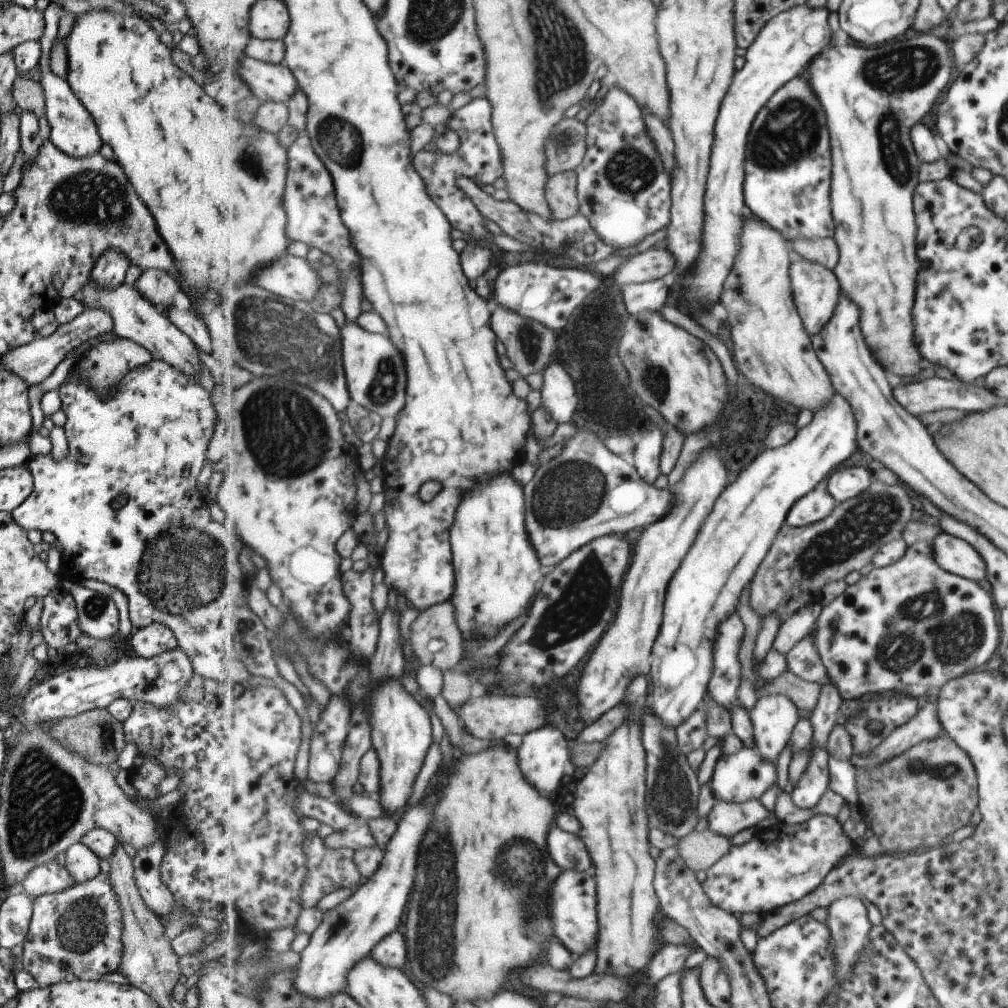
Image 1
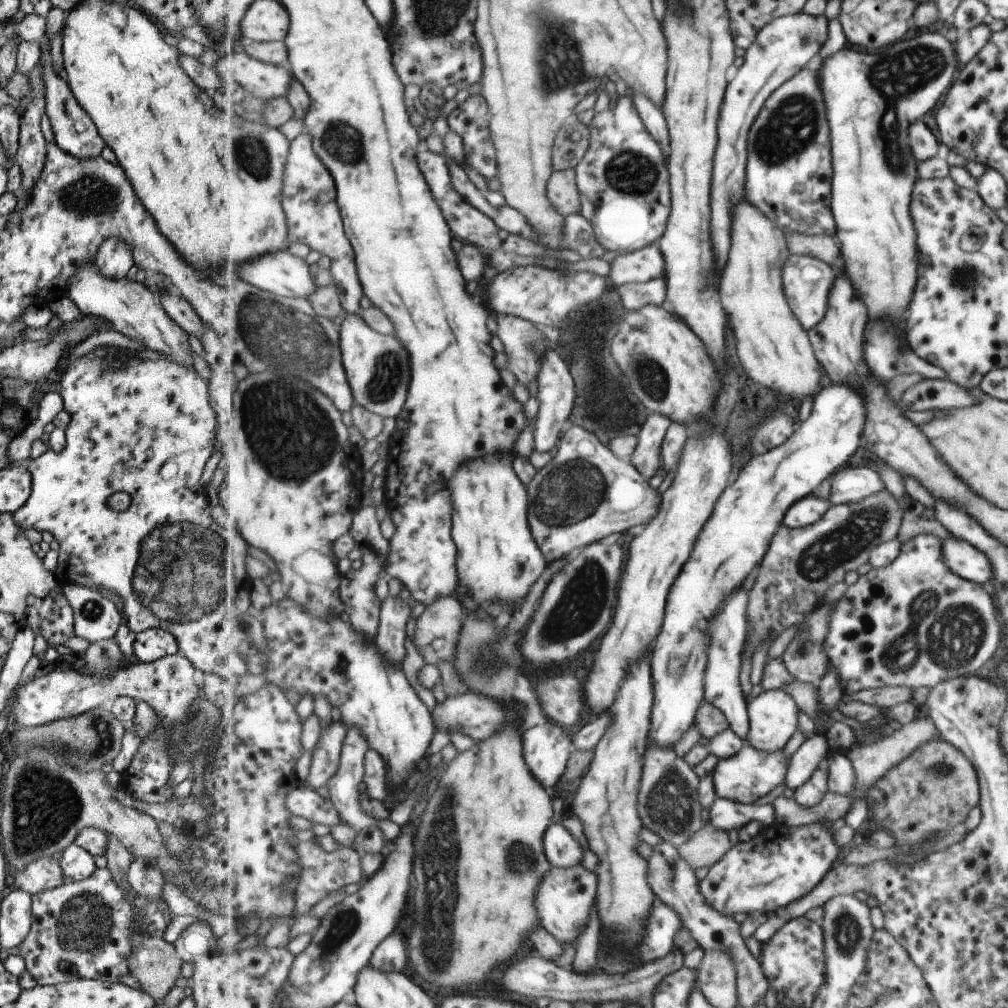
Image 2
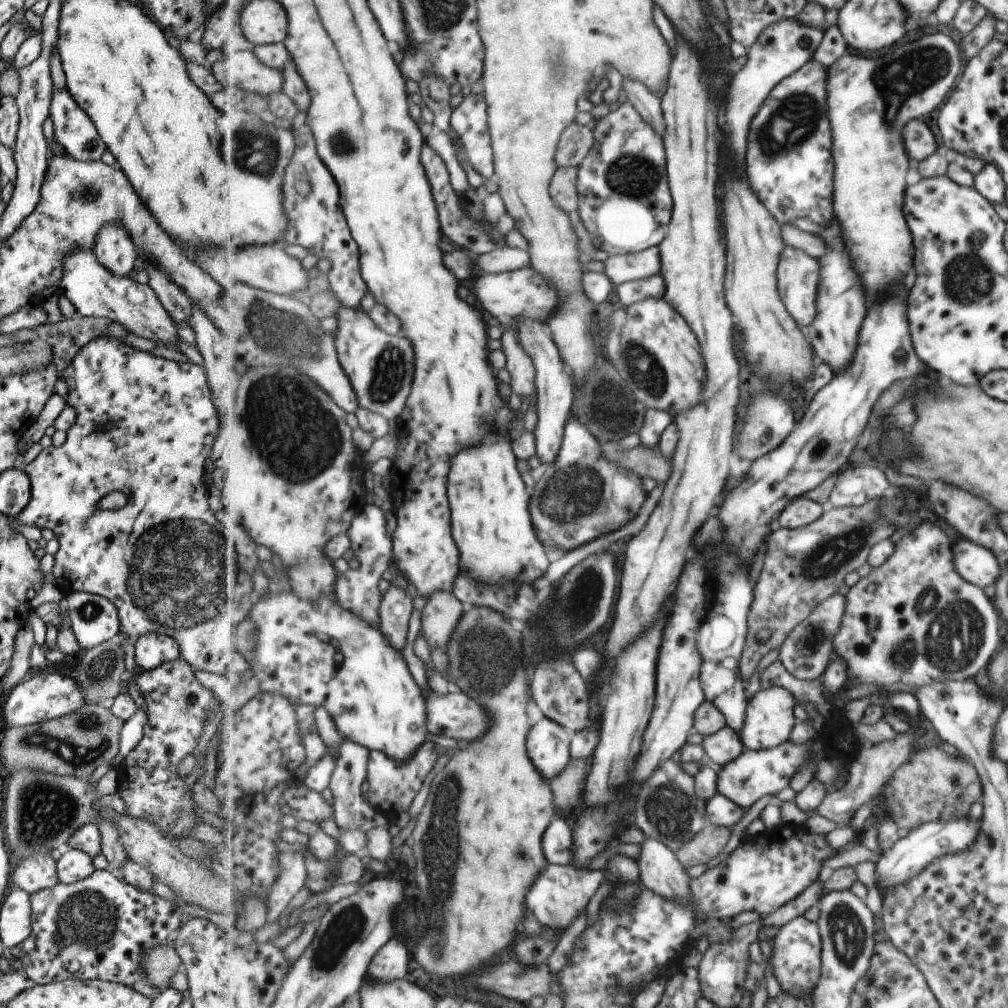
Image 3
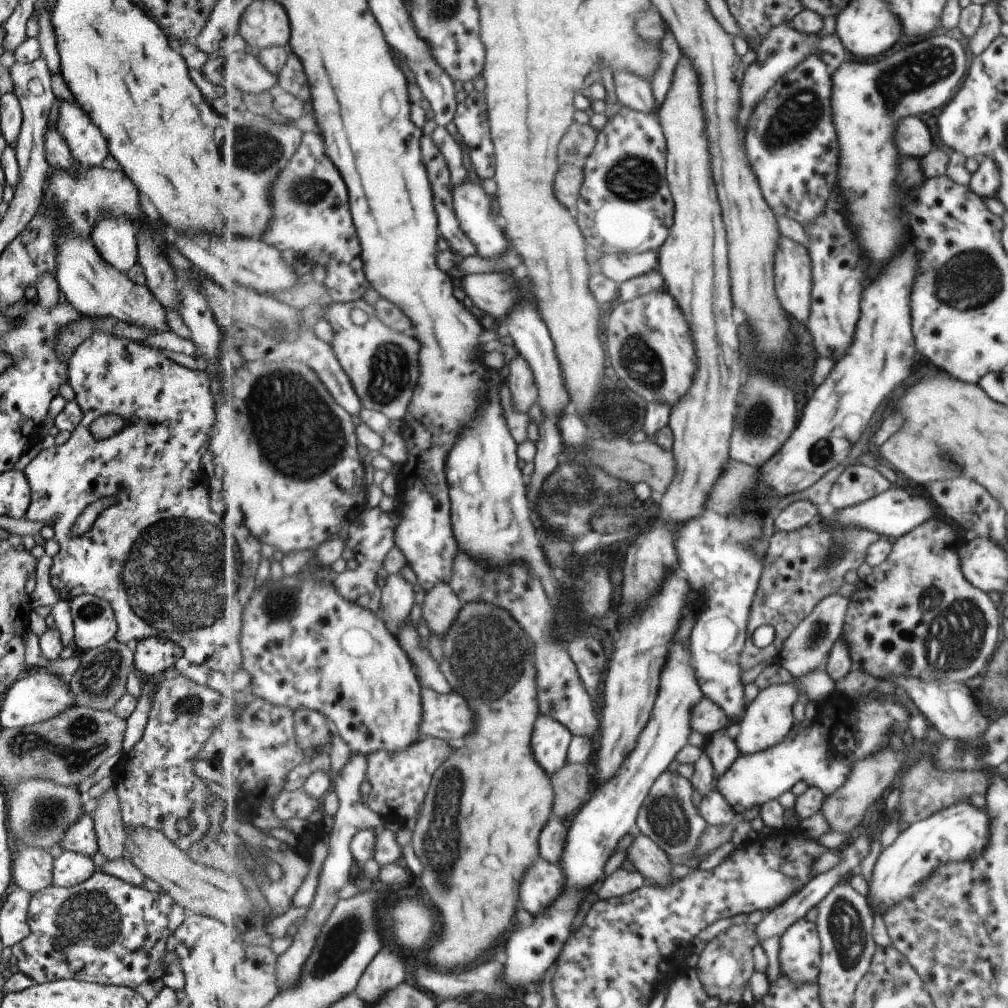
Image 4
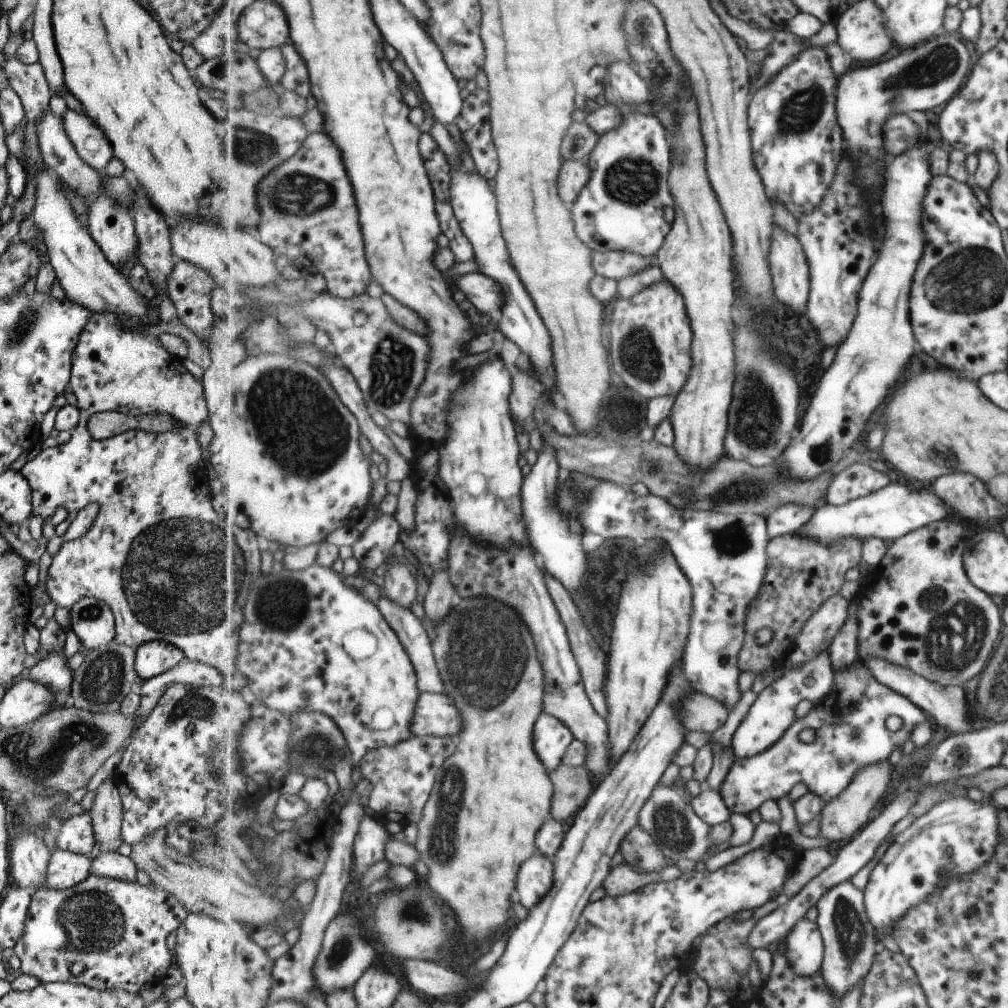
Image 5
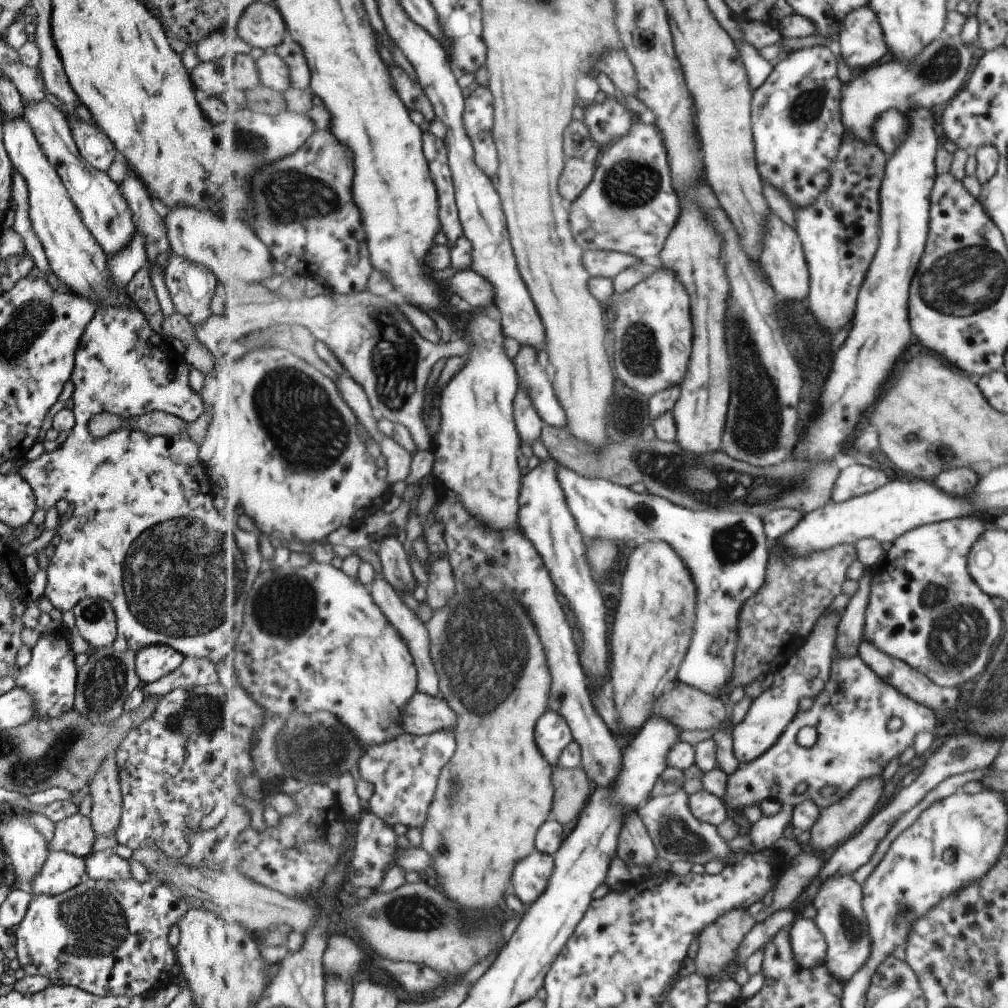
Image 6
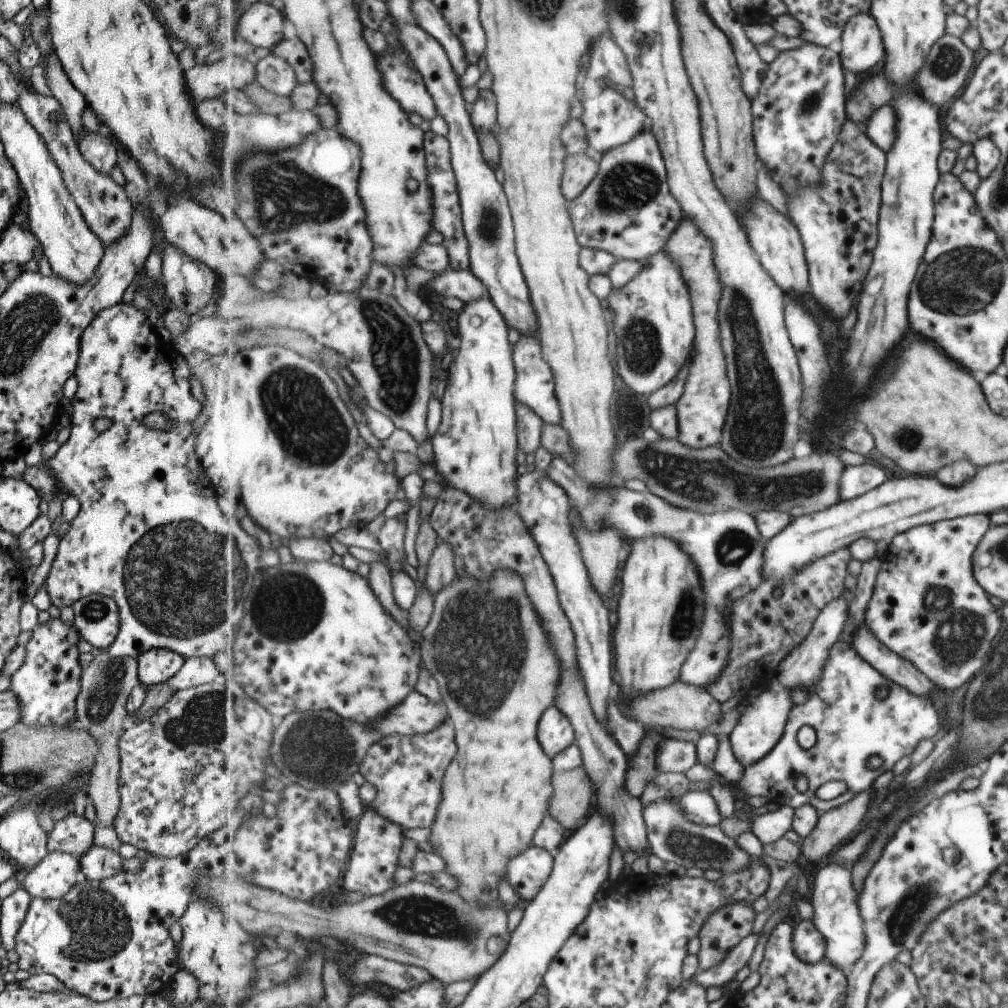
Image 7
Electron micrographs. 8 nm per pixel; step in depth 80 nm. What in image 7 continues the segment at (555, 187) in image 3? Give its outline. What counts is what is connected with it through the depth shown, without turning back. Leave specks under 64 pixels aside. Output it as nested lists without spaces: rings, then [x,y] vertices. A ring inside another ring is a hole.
[[[585,153],[568,155],[562,189],[569,202],[575,200],[596,179],[600,164]]]

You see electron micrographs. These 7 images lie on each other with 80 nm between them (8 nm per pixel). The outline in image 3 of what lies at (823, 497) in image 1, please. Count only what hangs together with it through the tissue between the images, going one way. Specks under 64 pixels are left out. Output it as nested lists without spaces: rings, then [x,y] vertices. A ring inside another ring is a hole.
[[[801,497],[785,507],[776,521],[776,526],[798,529],[815,523],[823,515],[823,506],[819,502]]]

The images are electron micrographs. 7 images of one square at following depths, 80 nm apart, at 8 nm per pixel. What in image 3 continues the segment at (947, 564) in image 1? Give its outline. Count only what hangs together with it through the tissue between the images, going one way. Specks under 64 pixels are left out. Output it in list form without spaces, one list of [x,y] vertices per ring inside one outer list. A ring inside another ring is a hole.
[[[960,539],[950,544],[950,553],[954,571],[969,584],[983,588],[999,578],[999,561],[989,549]]]

